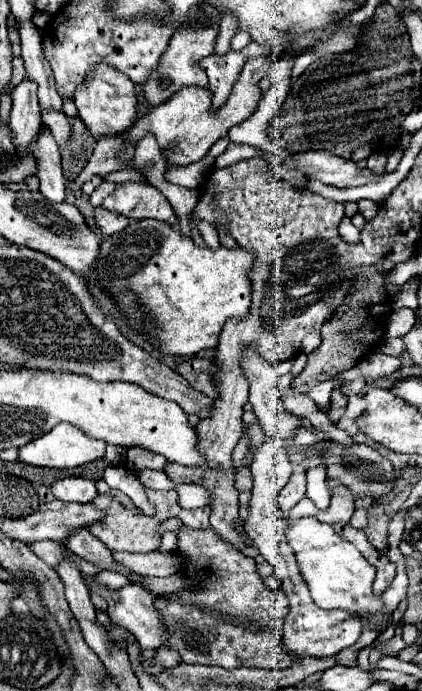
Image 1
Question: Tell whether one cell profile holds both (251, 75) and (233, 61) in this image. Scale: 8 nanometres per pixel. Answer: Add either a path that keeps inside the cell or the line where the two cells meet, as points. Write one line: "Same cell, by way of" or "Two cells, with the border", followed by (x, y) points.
Two cells, with the border (218, 108), (225, 104), (227, 97), (231, 94), (233, 85), (239, 78), (245, 61), (252, 56), (266, 55)

